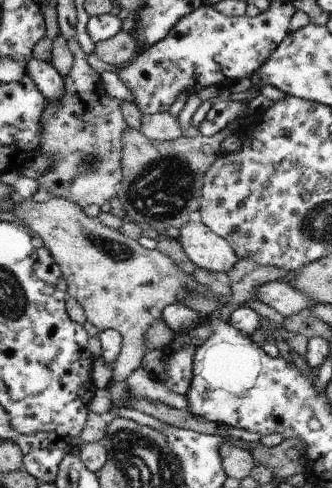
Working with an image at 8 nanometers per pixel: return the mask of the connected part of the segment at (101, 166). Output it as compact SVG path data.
M75 36L68 41L69 49L74 55L74 62L69 75L64 79L65 95L59 102L48 102L43 113L42 136L38 153L47 154L52 159L52 167L36 180L38 190L31 198L43 203L51 198L71 200L82 208L87 205L103 205L117 197L119 185L123 181L122 171L122 133L129 128L121 114L121 100L107 95L96 73L87 62L87 54Z

